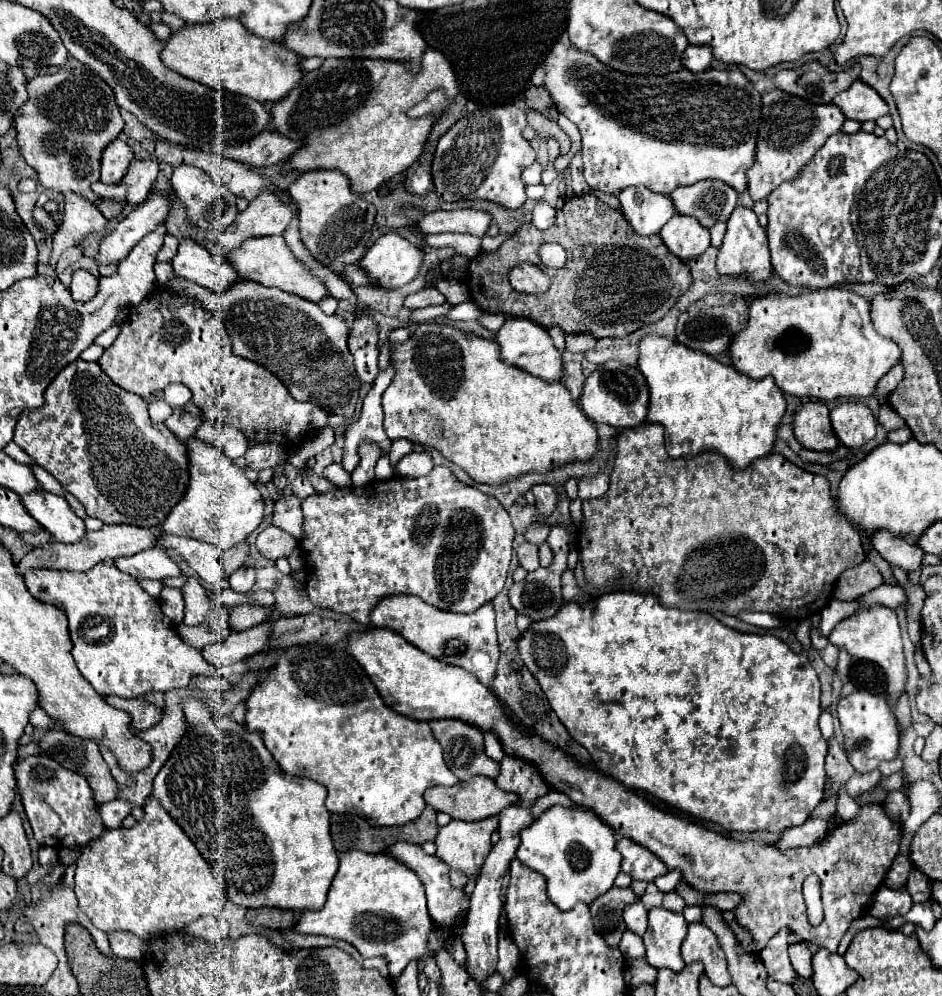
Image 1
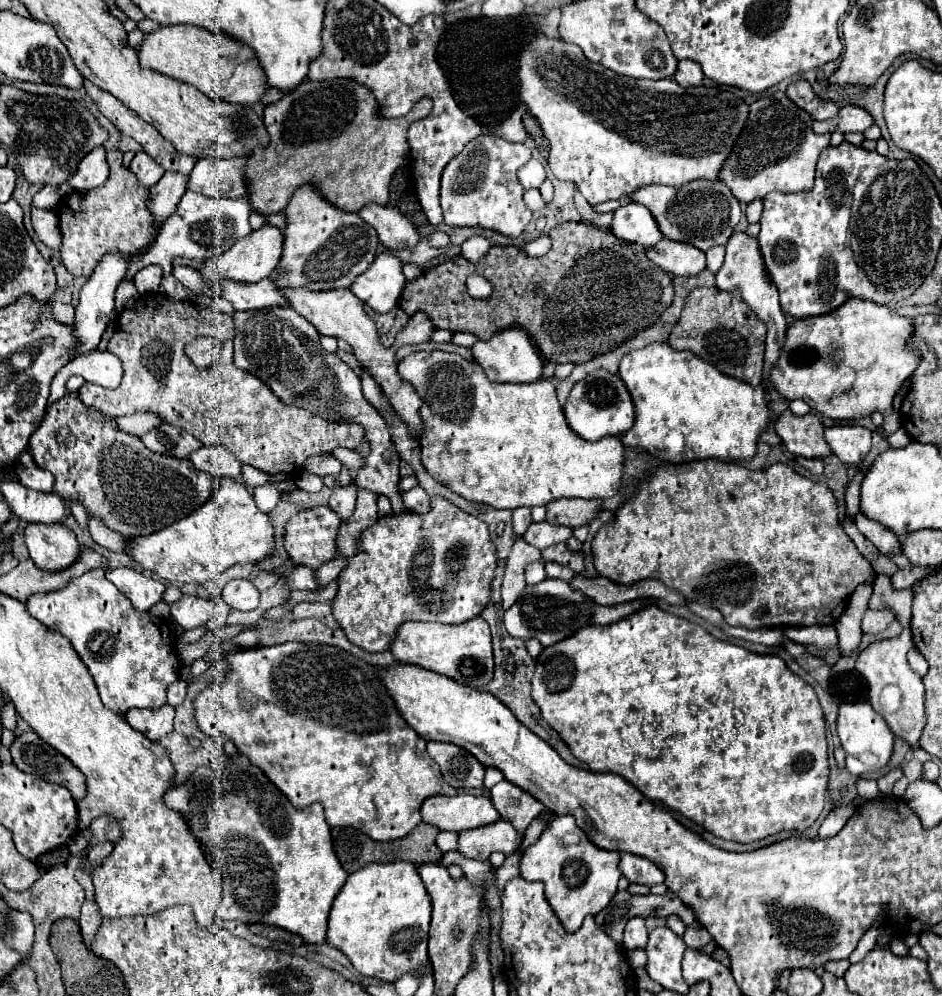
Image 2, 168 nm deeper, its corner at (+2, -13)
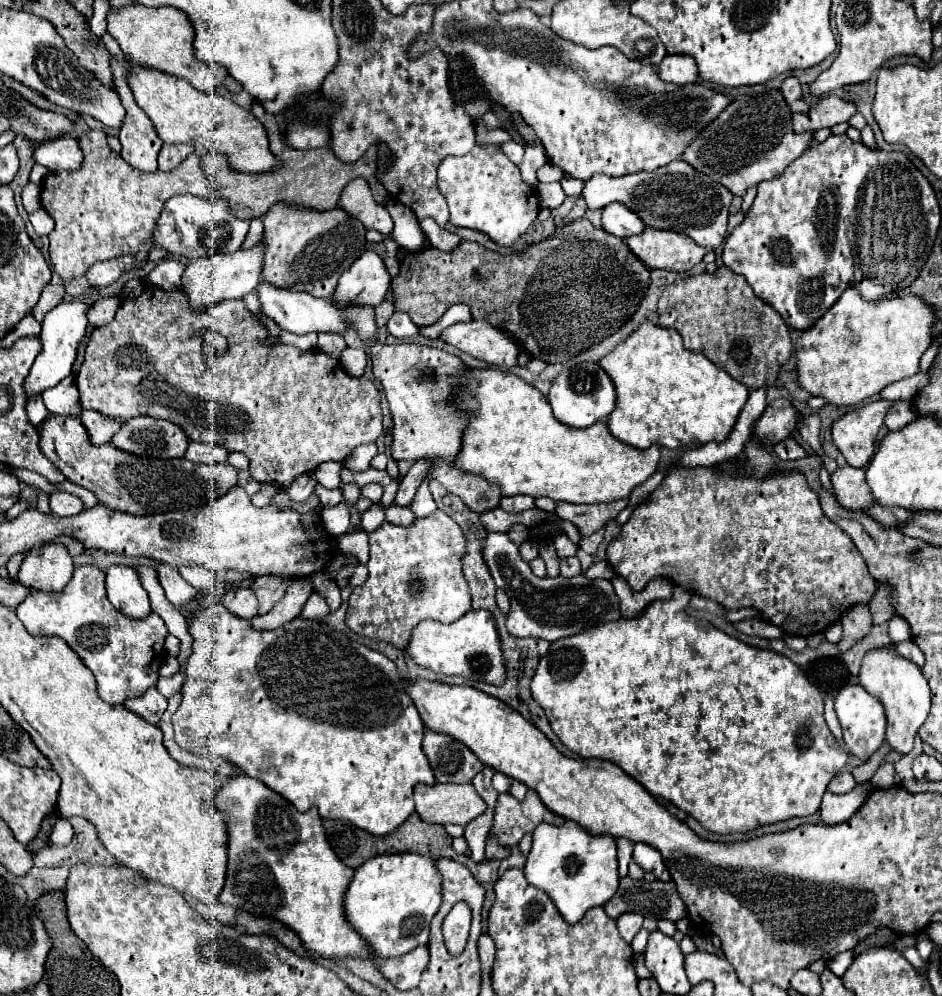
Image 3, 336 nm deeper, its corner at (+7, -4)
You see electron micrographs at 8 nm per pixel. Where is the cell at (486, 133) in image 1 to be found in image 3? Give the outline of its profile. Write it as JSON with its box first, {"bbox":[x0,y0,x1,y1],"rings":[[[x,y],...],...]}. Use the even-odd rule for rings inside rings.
{"bbox":[438,144,538,246],"rings":[[[476,144],[466,156],[448,156],[438,166],[438,190],[450,206],[454,226],[474,228],[488,234],[496,244],[510,246],[538,216],[538,196],[524,184],[518,166],[514,166],[498,144]],[[482,164],[488,180],[480,180]]]}

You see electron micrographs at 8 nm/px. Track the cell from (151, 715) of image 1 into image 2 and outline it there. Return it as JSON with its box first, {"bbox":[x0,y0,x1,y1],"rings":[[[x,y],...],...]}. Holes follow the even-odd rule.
{"bbox":[125,705,175,741],"rings":[[[163,705],[159,709],[129,709],[125,719],[147,739],[159,741],[161,737],[169,735],[169,731],[173,731],[173,715],[175,709],[171,705]]]}

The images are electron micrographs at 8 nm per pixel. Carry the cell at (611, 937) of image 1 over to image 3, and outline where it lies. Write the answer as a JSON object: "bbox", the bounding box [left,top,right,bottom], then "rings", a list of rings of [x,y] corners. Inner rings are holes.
{"bbox":[604,878,686,922],"rings":[[[622,878],[616,894],[604,904],[604,912],[610,918],[618,918],[624,912],[634,912],[636,904],[644,904],[644,916],[660,920],[672,920],[678,922],[686,918],[686,908],[684,902],[680,900],[674,882],[644,882],[644,880],[632,880],[632,878]]]}

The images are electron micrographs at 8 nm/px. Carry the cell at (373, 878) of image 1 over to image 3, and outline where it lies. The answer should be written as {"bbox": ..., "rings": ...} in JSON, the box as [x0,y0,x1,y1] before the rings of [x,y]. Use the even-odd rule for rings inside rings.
{"bbox":[344,852,440,958],"rings":[[[404,852],[380,854],[354,870],[354,876],[344,894],[344,914],[346,922],[362,936],[362,940],[366,940],[374,958],[396,958],[428,942],[430,920],[434,918],[440,906],[440,874],[434,864],[436,862],[432,858],[414,852]]]}

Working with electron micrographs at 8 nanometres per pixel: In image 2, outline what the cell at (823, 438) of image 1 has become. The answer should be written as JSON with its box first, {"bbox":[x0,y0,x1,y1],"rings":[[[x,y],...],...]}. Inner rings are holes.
{"bbox":[775,409,831,459],"rings":[[[789,409],[783,411],[775,421],[775,433],[779,435],[781,443],[785,443],[785,449],[793,455],[807,459],[823,459],[831,455],[823,435],[823,425],[813,413],[797,417]]]}

